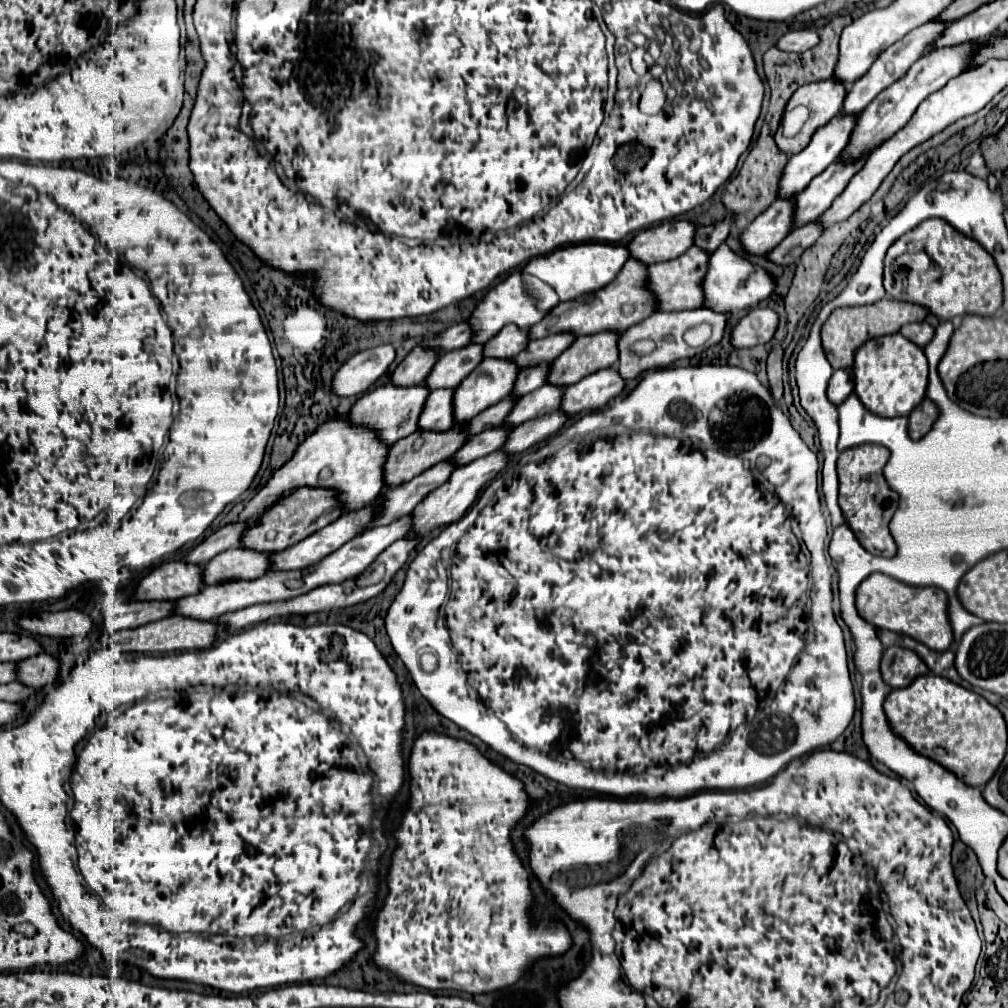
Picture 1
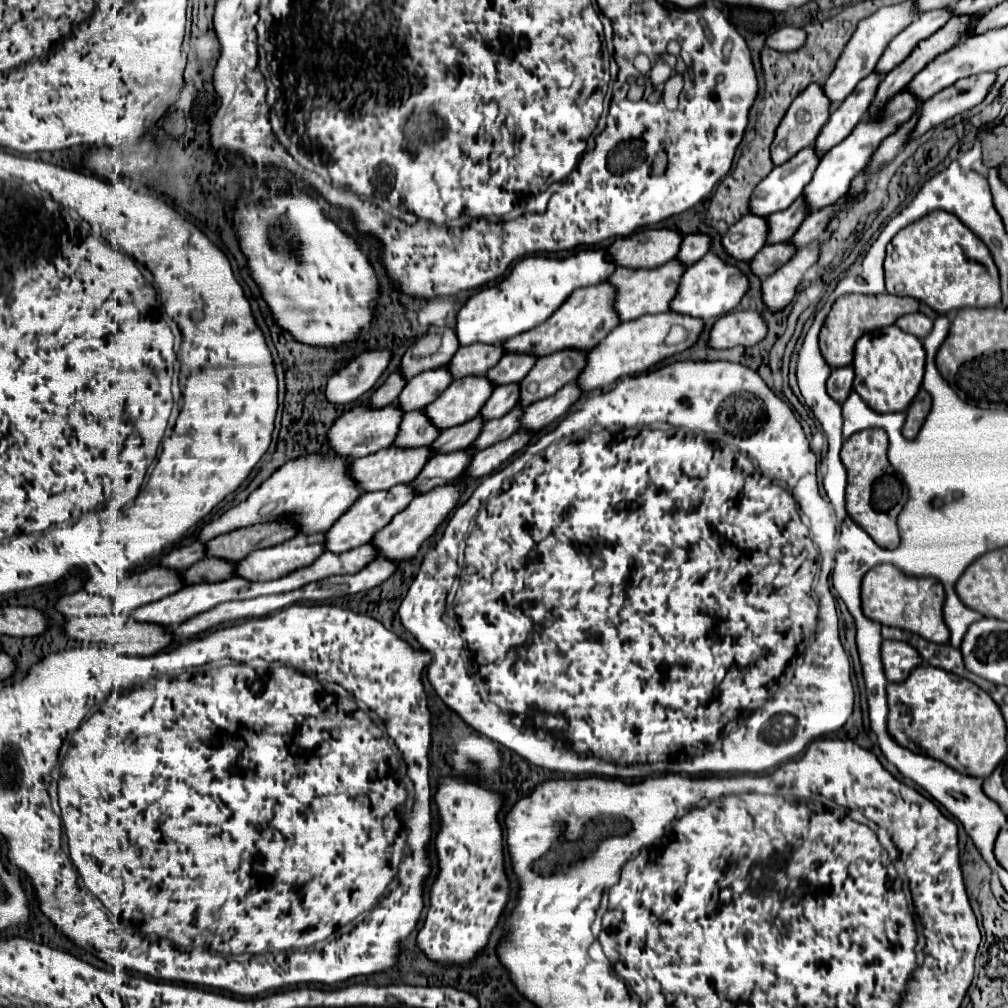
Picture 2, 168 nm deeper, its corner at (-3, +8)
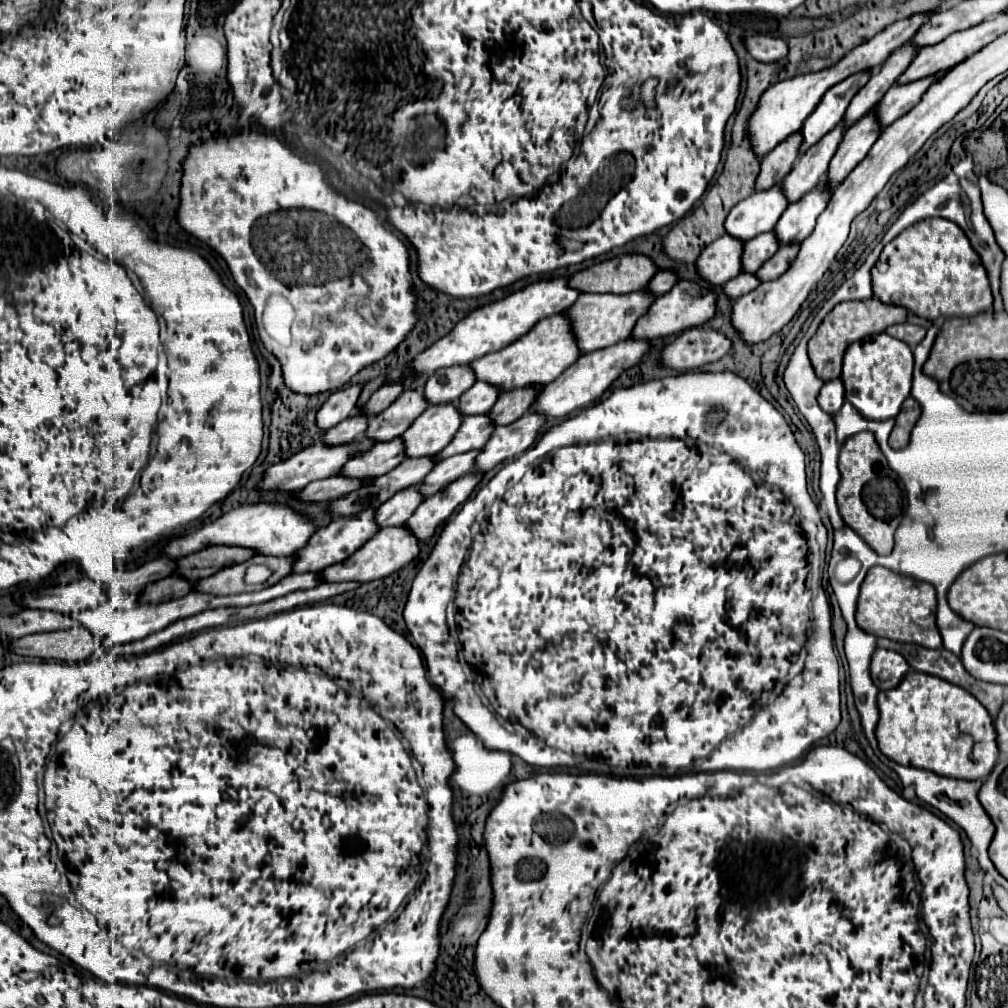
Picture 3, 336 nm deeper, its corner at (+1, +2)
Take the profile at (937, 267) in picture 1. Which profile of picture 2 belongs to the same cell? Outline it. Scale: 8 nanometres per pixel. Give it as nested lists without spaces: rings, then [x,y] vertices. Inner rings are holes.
[[[934,210],[900,230],[890,246],[898,258],[892,260],[888,256],[886,260],[886,292],[918,298],[938,314],[966,306],[988,308],[1000,304],[1000,278],[990,250],[954,214]]]

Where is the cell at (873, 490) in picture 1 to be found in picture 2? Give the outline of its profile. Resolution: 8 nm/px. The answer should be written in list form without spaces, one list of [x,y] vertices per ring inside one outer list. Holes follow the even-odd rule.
[[[880,428],[862,430],[844,440],[840,458],[848,470],[848,486],[846,486],[846,508],[848,516],[864,528],[872,540],[886,550],[894,550],[900,544],[896,516],[906,504],[906,488],[902,480],[896,476],[894,468],[886,458],[888,450],[888,436]]]

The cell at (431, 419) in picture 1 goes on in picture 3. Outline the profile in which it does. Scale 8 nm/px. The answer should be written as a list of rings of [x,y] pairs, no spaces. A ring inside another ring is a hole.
[[[400,438],[396,442],[378,442],[366,452],[352,454],[352,458],[340,468],[338,476],[370,480],[388,474],[402,460],[404,460],[404,452],[402,452]]]

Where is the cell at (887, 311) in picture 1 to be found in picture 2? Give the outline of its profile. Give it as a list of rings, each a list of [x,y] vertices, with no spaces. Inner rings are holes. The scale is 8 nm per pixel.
[[[888,292],[876,294],[876,296],[864,296],[864,294],[842,296],[834,302],[834,306],[832,306],[830,314],[826,316],[826,322],[822,326],[822,332],[820,332],[822,356],[826,358],[826,362],[832,368],[848,366],[854,358],[854,344],[864,332],[870,332],[874,328],[892,326],[892,324],[896,324],[896,320],[900,316],[910,314],[910,312],[918,312],[918,308],[920,308],[920,300],[902,298],[902,296],[894,296],[894,294],[888,294]]]

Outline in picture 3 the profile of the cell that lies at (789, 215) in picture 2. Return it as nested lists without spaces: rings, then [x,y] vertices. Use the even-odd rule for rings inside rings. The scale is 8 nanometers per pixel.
[[[774,232],[760,234],[760,238],[754,238],[752,242],[746,242],[744,244],[744,254],[740,258],[742,272],[754,274],[776,250],[778,250],[778,244],[776,244]]]

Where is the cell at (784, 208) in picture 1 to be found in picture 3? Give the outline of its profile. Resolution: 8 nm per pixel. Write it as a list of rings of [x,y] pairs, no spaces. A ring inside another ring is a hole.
[[[728,234],[712,242],[702,250],[696,260],[696,272],[700,278],[712,286],[722,286],[740,274],[740,242],[732,242]]]

